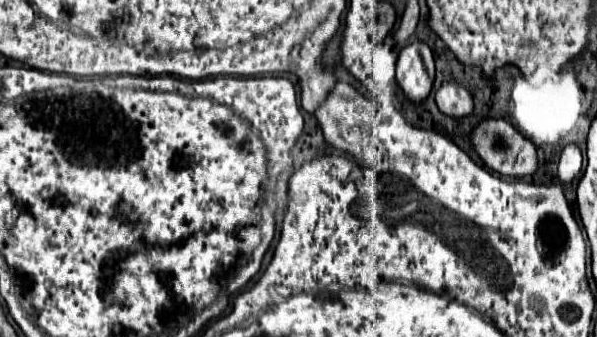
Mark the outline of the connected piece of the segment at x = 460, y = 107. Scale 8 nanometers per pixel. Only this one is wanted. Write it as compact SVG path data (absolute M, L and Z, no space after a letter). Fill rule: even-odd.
M446 81L436 91L436 105L444 115L462 117L472 113L472 95L456 81Z

